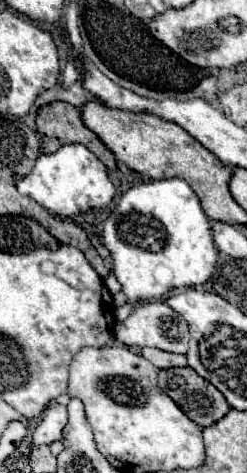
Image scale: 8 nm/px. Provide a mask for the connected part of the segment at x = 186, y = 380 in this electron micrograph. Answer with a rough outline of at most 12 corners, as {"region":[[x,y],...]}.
{"region":[[192,368],[160,370],[164,390],[198,426],[230,410]]}

